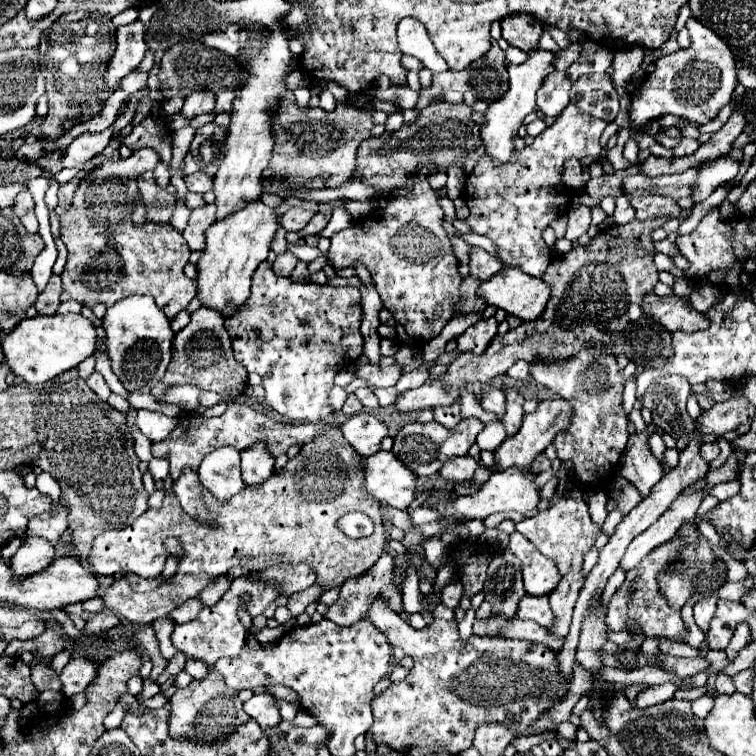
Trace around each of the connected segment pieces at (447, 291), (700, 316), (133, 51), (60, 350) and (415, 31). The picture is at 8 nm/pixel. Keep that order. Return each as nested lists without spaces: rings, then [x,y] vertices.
[[[416,185],[412,191],[388,197],[376,219],[364,217],[338,231],[328,251],[334,269],[352,267],[356,261],[366,265],[384,307],[408,335],[420,341],[438,337],[444,325],[458,313],[456,305],[460,303],[462,277],[450,237],[442,225],[440,193],[440,189],[434,191],[428,185]]]
[[[648,295],[644,297],[644,311],[668,331],[700,331],[708,327],[706,313],[696,311],[688,297]]]
[[[134,21],[130,25],[122,25],[116,29],[116,53],[108,65],[108,71],[104,73],[106,89],[102,91],[102,99],[108,99],[108,95],[118,87],[118,81],[132,73],[144,53],[146,53],[146,41],[144,41],[144,27],[140,21]]]
[[[36,315],[34,319],[24,319],[12,333],[2,339],[4,365],[10,367],[14,375],[20,375],[28,385],[40,385],[84,361],[96,349],[96,327],[82,315]]]
[[[406,17],[398,23],[398,45],[404,55],[412,55],[422,61],[424,67],[428,67],[432,73],[446,71],[446,61],[438,55],[432,41],[428,39],[428,33],[424,25],[412,17]]]

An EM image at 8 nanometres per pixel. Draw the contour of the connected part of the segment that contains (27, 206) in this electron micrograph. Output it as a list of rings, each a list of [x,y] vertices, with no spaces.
[[[28,191],[18,193],[16,199],[14,199],[14,205],[12,205],[12,211],[14,211],[18,217],[22,217],[22,215],[24,215],[26,211],[30,211],[30,209],[34,209],[34,199],[32,199],[32,195],[30,195]]]

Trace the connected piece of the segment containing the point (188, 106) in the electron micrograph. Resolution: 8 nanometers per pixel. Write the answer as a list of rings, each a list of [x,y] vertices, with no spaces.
[[[192,91],[186,101],[184,101],[184,107],[182,107],[182,113],[186,117],[196,117],[200,113],[210,113],[214,111],[214,105],[216,105],[216,95],[214,93],[202,93],[202,91]]]

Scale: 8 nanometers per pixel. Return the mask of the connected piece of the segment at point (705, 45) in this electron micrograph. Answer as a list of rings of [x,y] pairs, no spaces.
[[[690,17],[686,27],[690,31],[692,45],[688,49],[680,49],[676,53],[660,57],[656,61],[656,71],[650,73],[636,89],[636,99],[634,95],[630,95],[632,127],[642,129],[648,121],[664,113],[684,115],[684,119],[702,125],[712,121],[718,111],[730,103],[732,91],[738,83],[736,61],[732,57],[732,51],[712,29],[700,25],[696,19]]]

